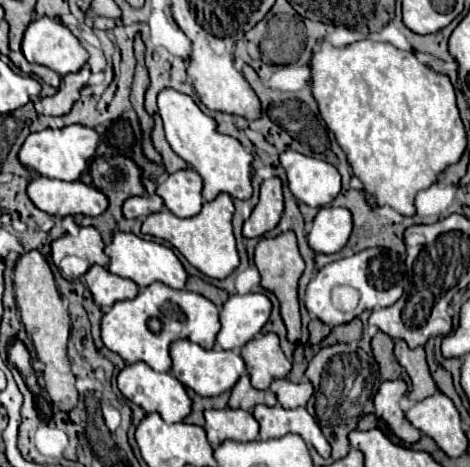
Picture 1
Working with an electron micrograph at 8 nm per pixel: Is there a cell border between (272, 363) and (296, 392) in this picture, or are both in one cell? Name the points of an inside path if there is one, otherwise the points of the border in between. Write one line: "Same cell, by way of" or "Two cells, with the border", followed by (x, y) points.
Two cells, with the border (270, 388), (272, 381), (275, 381), (276, 379), (285, 379), (288, 377)

